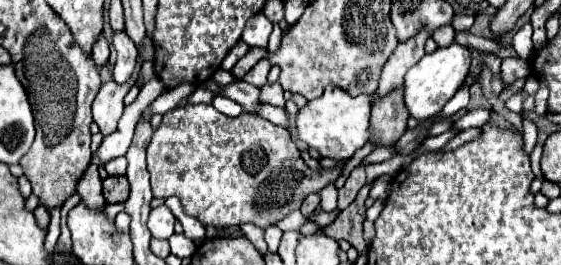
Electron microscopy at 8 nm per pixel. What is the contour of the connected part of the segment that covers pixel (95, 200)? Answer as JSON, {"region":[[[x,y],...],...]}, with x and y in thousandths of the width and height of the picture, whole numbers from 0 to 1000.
{"region":[[[164,615],[150,668],[143,675],[139,691],[139,736],[143,736],[143,758],[153,766],[153,781],[160,789],[182,789],[189,781],[189,751],[182,743],[182,683],[175,668],[175,630]]]}

